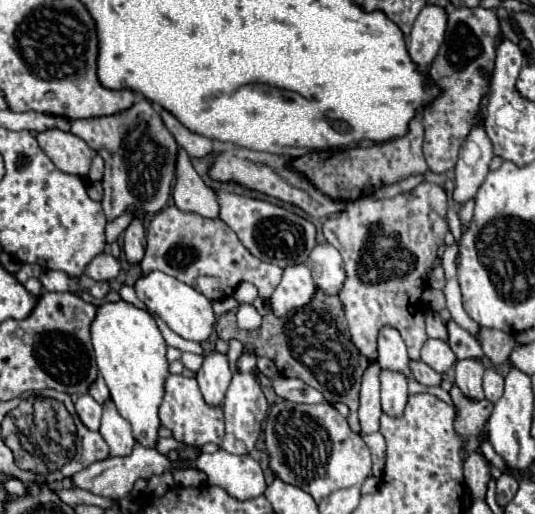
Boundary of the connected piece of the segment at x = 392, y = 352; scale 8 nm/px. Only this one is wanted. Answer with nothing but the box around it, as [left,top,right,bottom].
[377,326,407,372]

